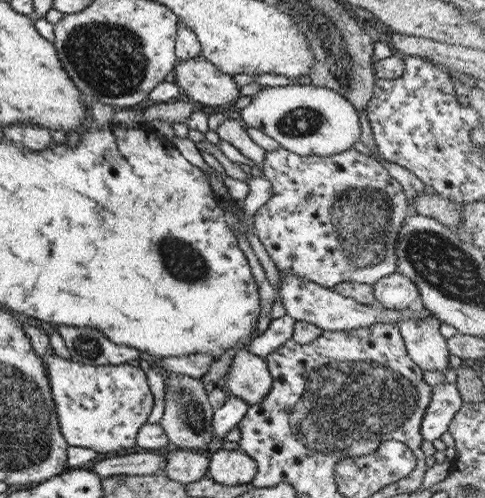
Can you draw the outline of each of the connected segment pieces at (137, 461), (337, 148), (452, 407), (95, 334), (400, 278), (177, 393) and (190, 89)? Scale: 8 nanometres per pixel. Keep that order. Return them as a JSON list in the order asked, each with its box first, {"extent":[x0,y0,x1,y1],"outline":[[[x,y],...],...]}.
[{"extent":[91,451,168,479],"outline":[[[144,451],[142,453],[119,453],[113,457],[107,456],[91,469],[102,479],[114,475],[154,475],[162,473],[168,462],[166,451],[161,454]]]},{"extent":[241,84,362,156],"outline":[[[263,84],[262,90],[257,92],[253,96],[253,100],[241,110],[241,119],[247,124],[247,126],[252,126],[262,130],[270,139],[274,140],[277,144],[281,145],[281,148],[292,152],[293,154],[298,154],[299,156],[332,156],[334,154],[341,154],[346,150],[353,149],[352,145],[359,140],[361,136],[362,128],[360,128],[360,116],[356,112],[356,108],[344,98],[340,96],[338,92],[334,92],[328,88],[320,86],[309,85],[286,85],[286,86],[265,86]]]},{"extent":[421,382,463,442],"outline":[[[444,382],[434,386],[430,404],[421,421],[423,440],[432,442],[446,434],[463,403],[456,383]]]},{"extent":[57,326,143,366],"outline":[[[57,326],[71,359],[84,366],[119,365],[143,357],[138,349],[110,342],[110,338],[96,328]]]},{"extent":[373,273,419,309],"outline":[[[400,273],[380,278],[373,290],[376,302],[388,309],[404,309],[419,302],[418,288],[410,278]]]},{"extent":[159,372,216,450],"outline":[[[164,372],[165,393],[164,393],[164,415],[159,422],[164,434],[168,436],[171,448],[185,448],[196,450],[198,448],[210,448],[215,446],[216,436],[213,436],[213,411],[209,401],[209,394],[204,389],[204,382],[201,379],[188,375]]]},{"extent":[173,54,241,108],"outline":[[[202,54],[178,61],[173,72],[174,82],[184,90],[191,102],[217,108],[234,104],[241,97],[240,87],[234,82],[233,76],[218,70]]]}]

